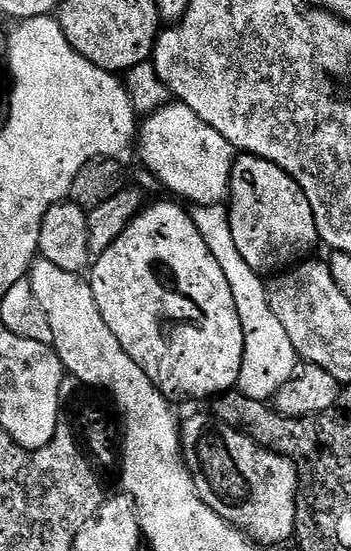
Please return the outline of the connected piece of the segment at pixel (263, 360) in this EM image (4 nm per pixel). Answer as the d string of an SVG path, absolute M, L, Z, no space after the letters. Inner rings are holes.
M222 204L196 205L190 210L197 231L201 231L201 239L205 239L205 247L213 251L213 259L217 259L221 271L225 271L225 279L229 279L229 291L233 291L233 303L237 303L237 315L241 315L241 331L245 331L245 351L241 363L241 375L237 386L238 392L249 399L270 402L285 383L293 375L297 364L297 354L285 327L277 320L277 315L269 307L267 287L264 278L255 273L241 259L241 251L237 251L237 243L233 243L233 231L229 227L229 215Z

